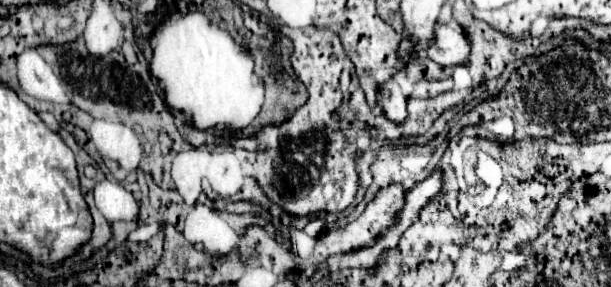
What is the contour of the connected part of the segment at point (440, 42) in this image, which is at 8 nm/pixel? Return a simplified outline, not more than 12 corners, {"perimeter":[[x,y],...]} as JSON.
{"perimeter":[[438,25],[426,55],[440,65],[462,65],[468,41],[456,25]]}

